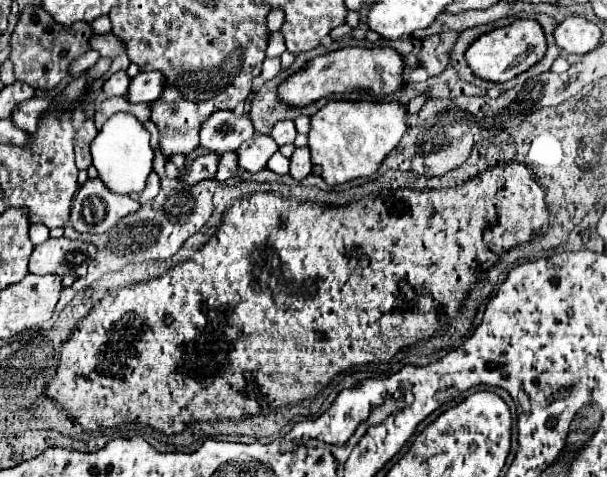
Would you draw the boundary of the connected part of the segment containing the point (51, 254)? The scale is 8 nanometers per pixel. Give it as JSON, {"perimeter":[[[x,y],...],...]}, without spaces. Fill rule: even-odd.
{"perimeter":[[[65,237],[47,239],[45,243],[35,247],[29,261],[29,273],[85,277],[87,267],[95,259],[95,255],[97,247],[93,243],[71,241]]]}

